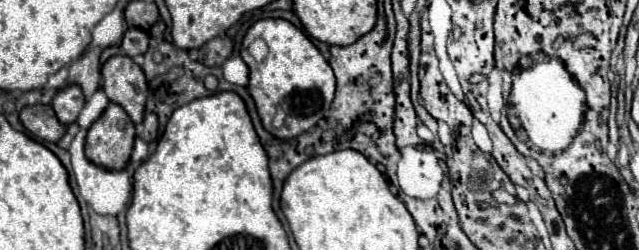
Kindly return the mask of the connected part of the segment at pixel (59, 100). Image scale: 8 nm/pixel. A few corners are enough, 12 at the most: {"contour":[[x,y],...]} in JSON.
{"contour":[[69,85],[53,97],[61,125],[75,123],[85,105],[79,85]]}

